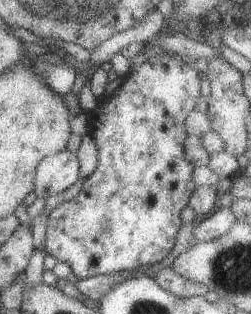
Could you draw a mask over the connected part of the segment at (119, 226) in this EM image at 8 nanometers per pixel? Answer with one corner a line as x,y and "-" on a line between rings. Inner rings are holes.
163,52
148,57
142,65
138,65
133,71
128,70
128,75
121,84
112,95
104,95
99,98
96,109
87,113
88,134
94,137
94,143
98,147
98,163
96,163
95,172
86,177
86,181
76,197
61,203
48,215
46,253
53,256
57,262
67,263
72,268
72,273
79,280
93,276
116,274
126,270
134,271
140,269
140,267
161,262
173,250
178,231
183,225
180,218
182,210
189,206
190,197
198,187
192,180
194,166
190,165
185,159
184,149
187,138
185,120
195,109
198,100
201,99
201,74
192,65
184,62
182,57
175,56
170,52

